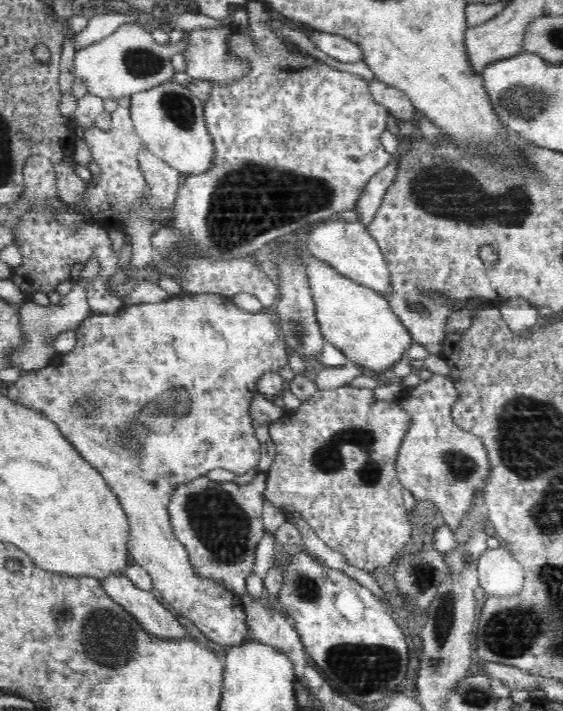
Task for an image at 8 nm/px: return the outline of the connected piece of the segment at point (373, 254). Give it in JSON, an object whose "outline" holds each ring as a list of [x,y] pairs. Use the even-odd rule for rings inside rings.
{"outline":[[[334,218],[320,222],[313,231],[310,231],[307,248],[308,252],[312,254],[311,256],[325,262],[336,272],[386,296],[388,285],[391,282],[388,278],[388,270],[382,251],[376,240],[372,239],[372,236],[367,232],[367,225],[360,224],[359,220],[346,222],[344,219]]]}

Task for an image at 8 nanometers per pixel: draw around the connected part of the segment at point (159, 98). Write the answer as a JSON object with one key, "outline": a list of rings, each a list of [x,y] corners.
{"outline":[[[174,81],[151,88],[149,91],[138,92],[137,95],[131,96],[129,114],[143,145],[166,165],[186,176],[205,175],[214,170],[217,149],[213,148],[213,138],[205,122],[205,104],[193,96],[188,87]]]}

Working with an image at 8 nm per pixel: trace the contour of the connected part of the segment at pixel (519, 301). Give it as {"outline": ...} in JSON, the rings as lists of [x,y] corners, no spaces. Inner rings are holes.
{"outline":[[[511,298],[498,306],[502,318],[509,324],[515,334],[525,335],[536,325],[539,317],[537,307],[526,298]]]}

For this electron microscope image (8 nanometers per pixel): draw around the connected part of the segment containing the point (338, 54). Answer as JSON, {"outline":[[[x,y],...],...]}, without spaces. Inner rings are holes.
{"outline":[[[322,31],[308,32],[306,34],[326,56],[330,56],[330,58],[334,58],[338,62],[348,64],[348,62],[363,60],[360,47],[343,36]]]}

